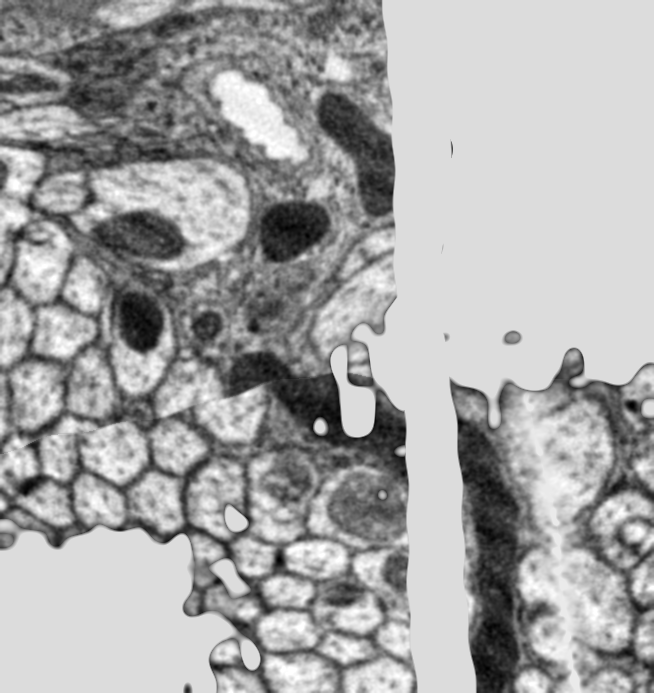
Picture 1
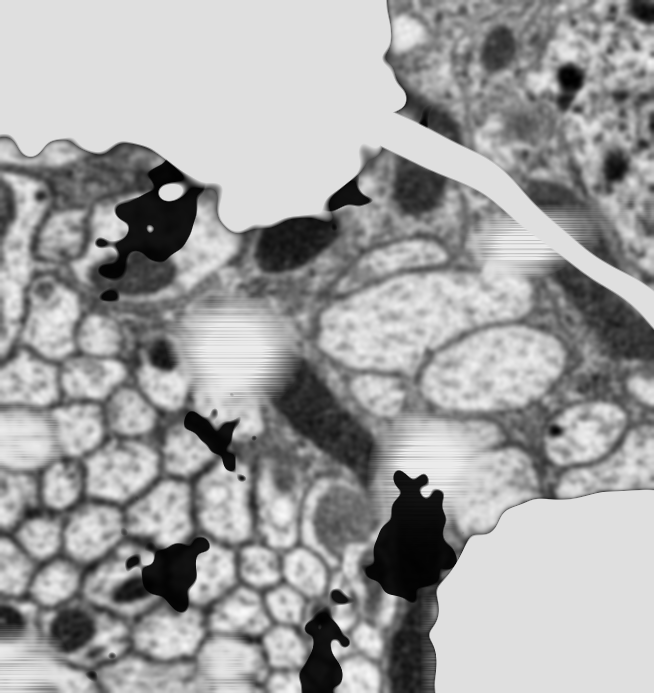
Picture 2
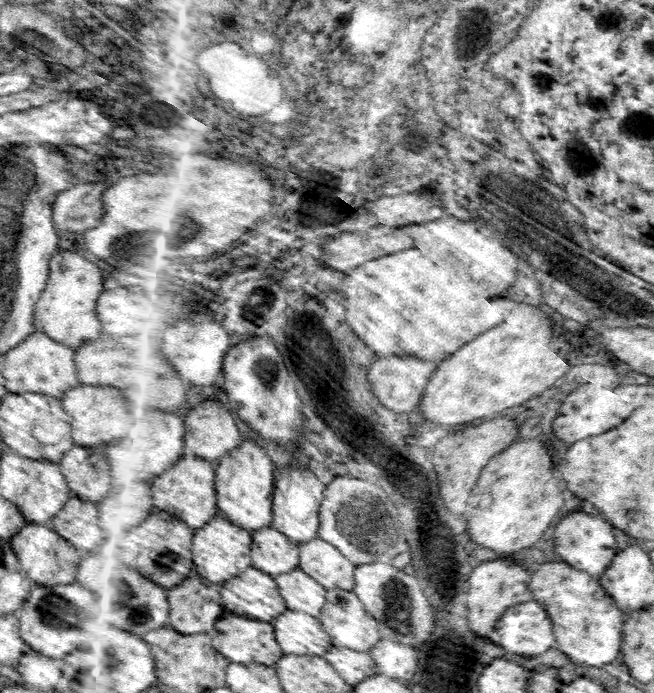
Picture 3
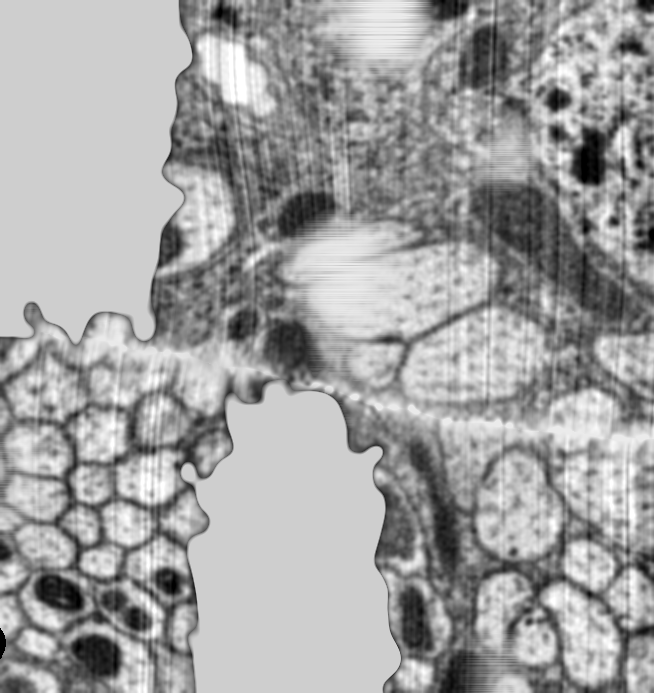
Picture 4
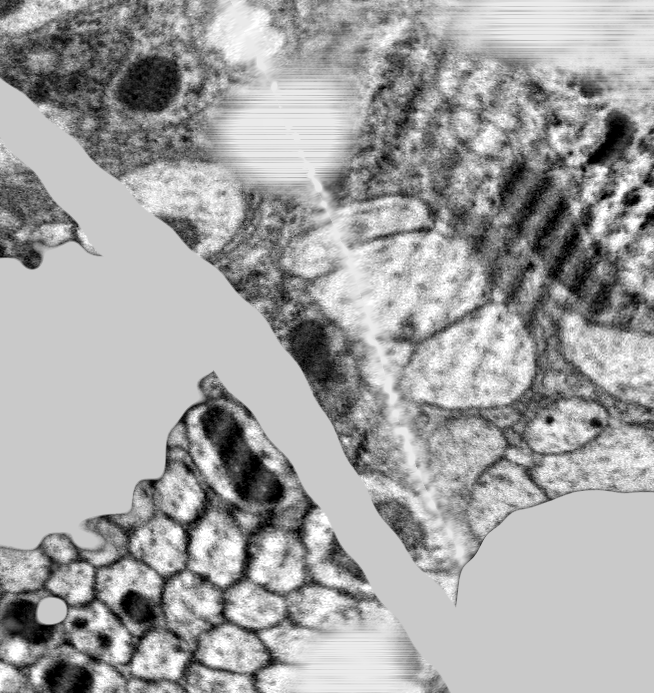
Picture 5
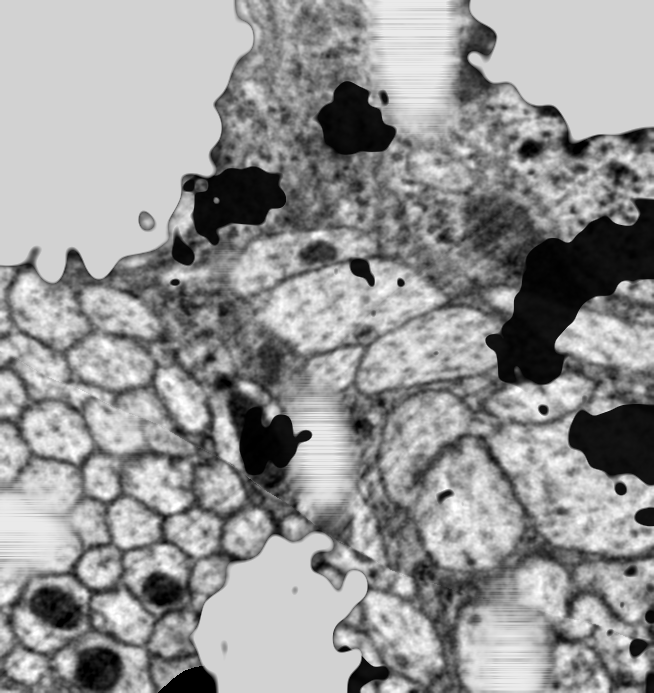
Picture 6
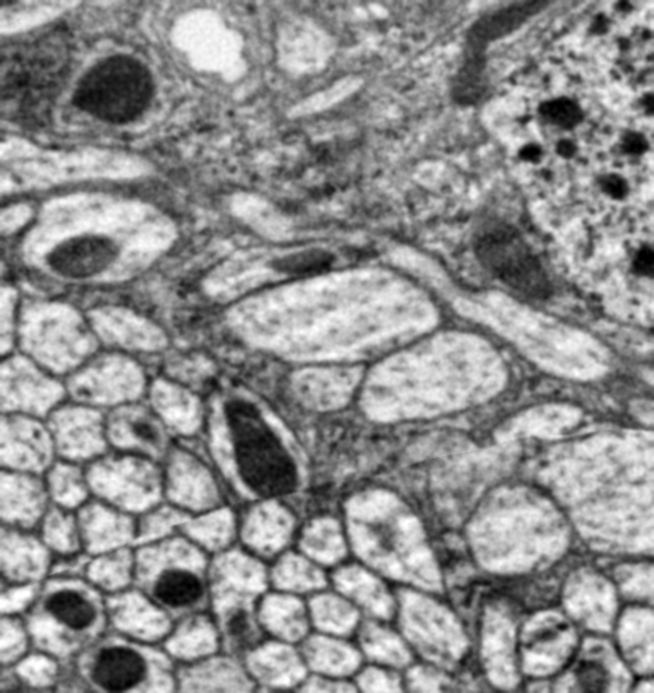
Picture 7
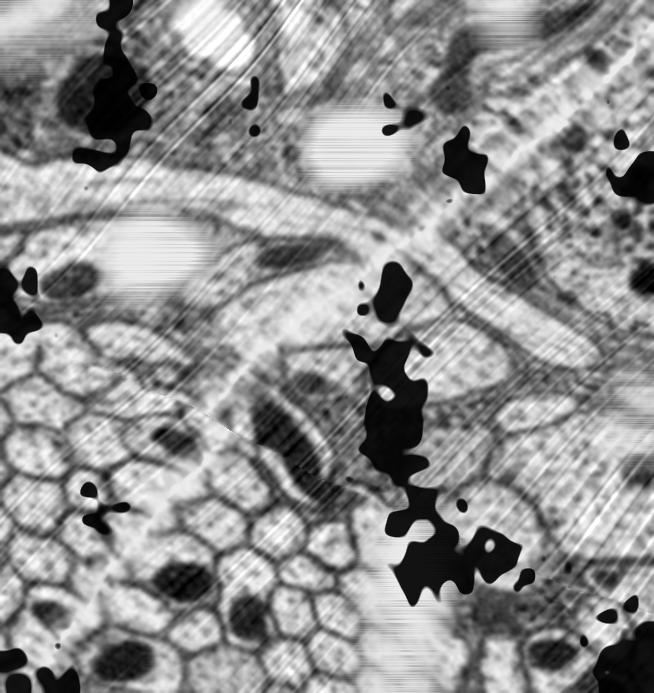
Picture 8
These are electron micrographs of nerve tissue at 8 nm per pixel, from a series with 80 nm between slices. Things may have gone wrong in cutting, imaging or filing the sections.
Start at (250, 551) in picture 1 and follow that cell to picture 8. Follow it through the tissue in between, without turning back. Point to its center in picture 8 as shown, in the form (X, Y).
(302, 571)

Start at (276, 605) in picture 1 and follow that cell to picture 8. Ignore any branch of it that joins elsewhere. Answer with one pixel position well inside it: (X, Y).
(334, 613)

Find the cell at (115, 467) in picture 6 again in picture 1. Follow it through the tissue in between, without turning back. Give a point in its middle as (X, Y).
(58, 455)

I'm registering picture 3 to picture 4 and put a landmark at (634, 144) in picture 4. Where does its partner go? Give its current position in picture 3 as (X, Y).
(618, 134)

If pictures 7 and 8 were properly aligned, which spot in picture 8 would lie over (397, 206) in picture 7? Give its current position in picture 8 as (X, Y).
(395, 201)

